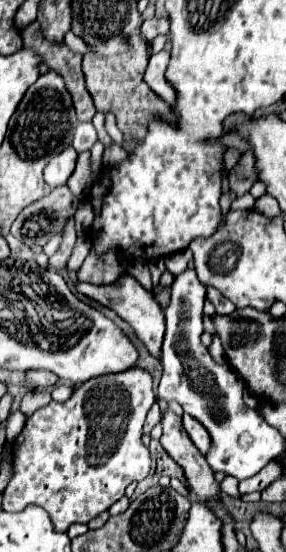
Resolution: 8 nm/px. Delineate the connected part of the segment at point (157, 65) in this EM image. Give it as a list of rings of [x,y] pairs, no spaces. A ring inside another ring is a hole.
[[[161,50],[161,52],[153,54],[149,60],[149,66],[145,70],[143,80],[159,98],[163,98],[167,104],[171,104],[171,100],[175,100],[175,92],[171,92],[171,86],[165,80],[167,64],[169,64],[169,52]]]

